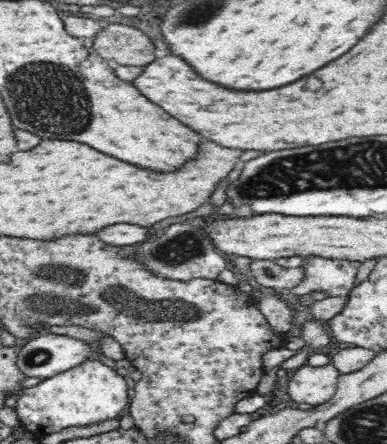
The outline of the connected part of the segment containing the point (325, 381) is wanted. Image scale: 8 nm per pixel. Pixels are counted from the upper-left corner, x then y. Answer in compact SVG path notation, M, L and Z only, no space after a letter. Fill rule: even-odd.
M332 362L324 366L302 365L290 373L288 394L297 404L317 406L329 400L336 389L339 370Z

